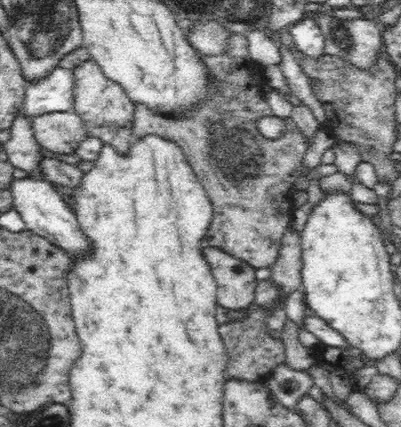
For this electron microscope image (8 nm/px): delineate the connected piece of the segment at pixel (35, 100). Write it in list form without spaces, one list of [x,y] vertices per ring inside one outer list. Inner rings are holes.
[[[57,66],[44,79],[25,83],[23,109],[27,117],[70,111],[75,95],[74,74],[71,69]]]

